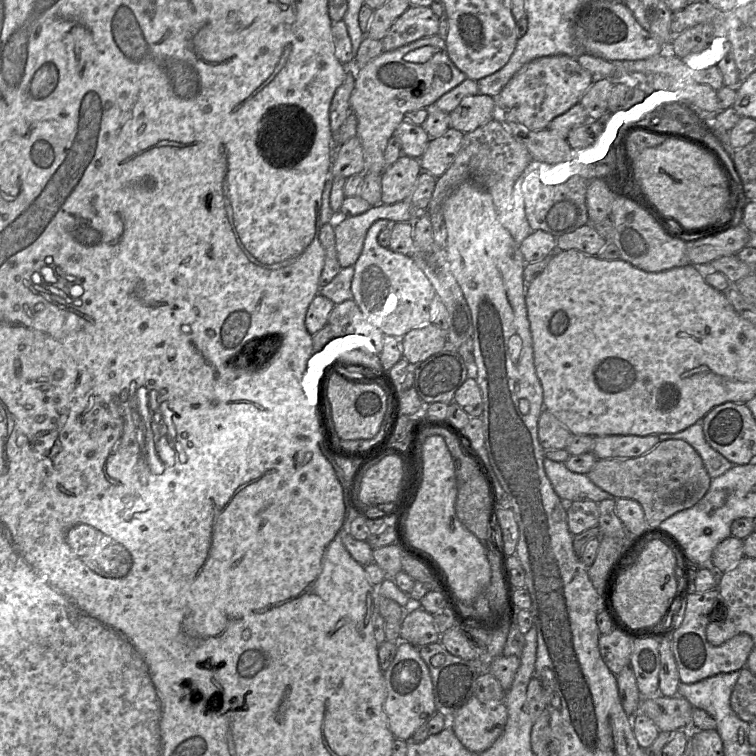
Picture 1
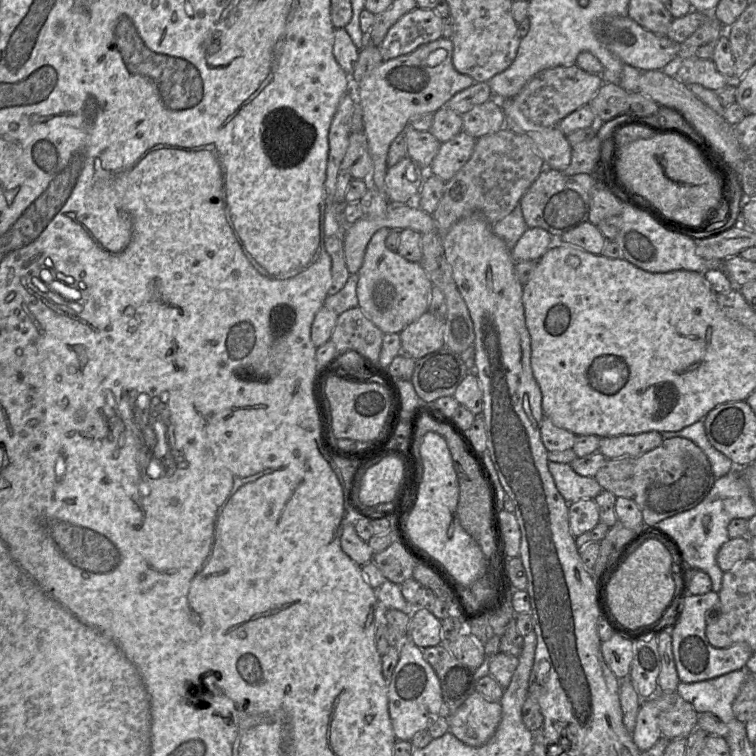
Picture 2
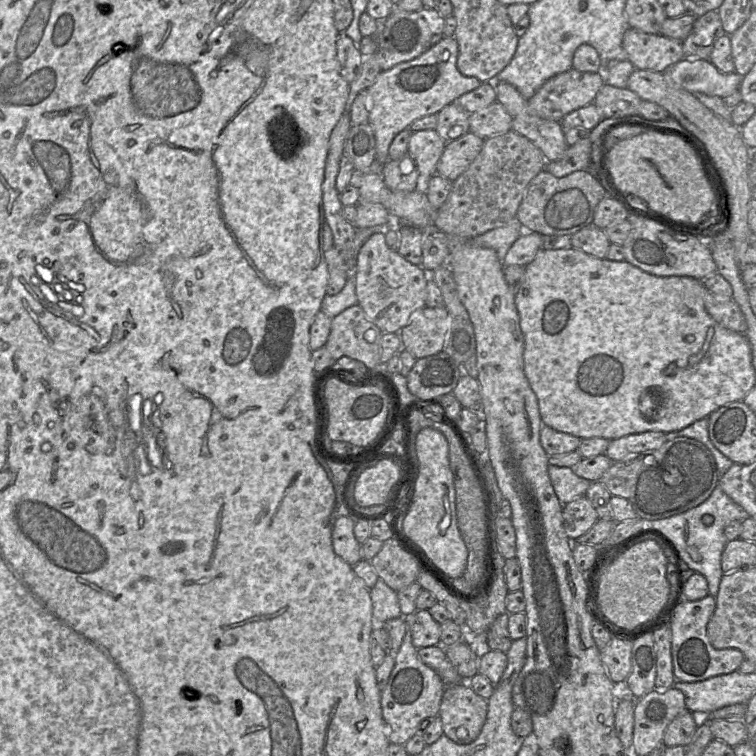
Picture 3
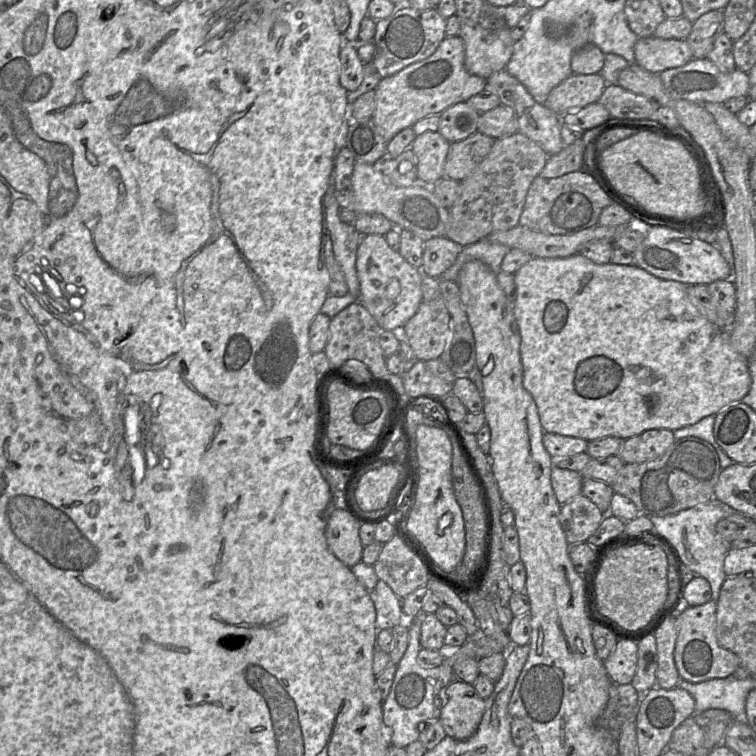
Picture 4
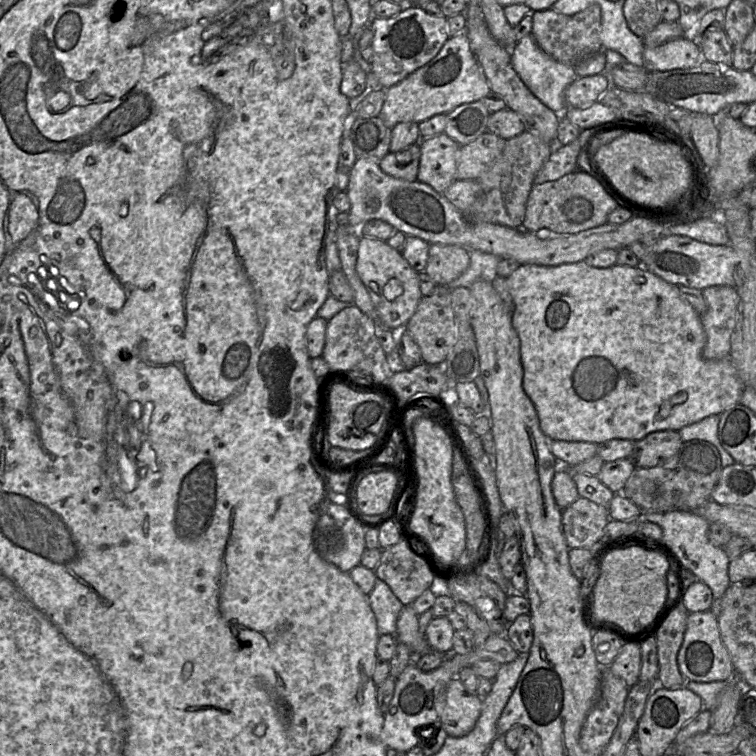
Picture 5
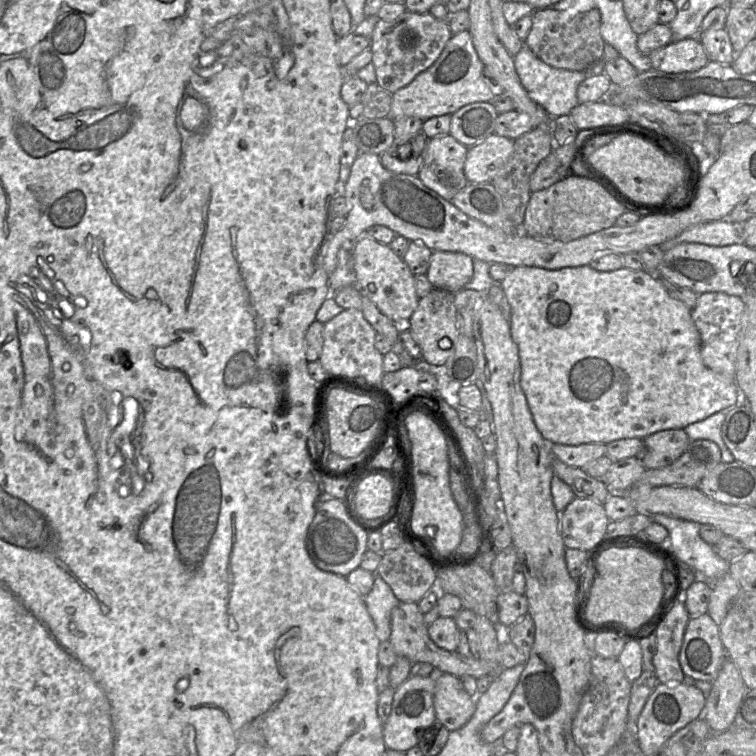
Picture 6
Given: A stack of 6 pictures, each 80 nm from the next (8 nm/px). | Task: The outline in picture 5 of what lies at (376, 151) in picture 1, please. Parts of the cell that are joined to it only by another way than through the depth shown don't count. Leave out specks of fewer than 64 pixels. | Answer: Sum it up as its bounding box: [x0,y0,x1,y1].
[379,32,491,129]

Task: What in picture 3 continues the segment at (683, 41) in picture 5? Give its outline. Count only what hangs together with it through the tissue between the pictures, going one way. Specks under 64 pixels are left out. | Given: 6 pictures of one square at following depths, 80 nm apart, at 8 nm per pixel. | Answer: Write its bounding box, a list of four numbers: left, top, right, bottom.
[622,29,683,72]

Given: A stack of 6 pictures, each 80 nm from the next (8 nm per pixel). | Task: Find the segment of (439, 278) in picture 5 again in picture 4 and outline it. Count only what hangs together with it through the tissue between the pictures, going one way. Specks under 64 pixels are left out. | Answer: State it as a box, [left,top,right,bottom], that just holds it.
[422,236,462,278]

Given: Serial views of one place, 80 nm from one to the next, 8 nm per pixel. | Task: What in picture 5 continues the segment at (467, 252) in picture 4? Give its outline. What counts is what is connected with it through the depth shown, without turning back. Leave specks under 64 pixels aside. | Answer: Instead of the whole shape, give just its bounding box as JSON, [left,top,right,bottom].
[446,250,500,290]

